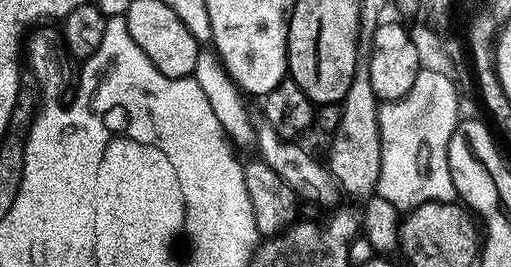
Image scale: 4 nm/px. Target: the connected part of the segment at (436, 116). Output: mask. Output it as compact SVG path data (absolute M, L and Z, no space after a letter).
M422 69L416 75L416 83L412 83L412 91L408 91L408 95L404 95L399 101L388 101L378 106L378 125L390 125L390 141L386 141L386 149L390 149L394 141L402 141L402 129L394 129L394 117L390 117L390 109L406 109L406 149L410 149L414 157L402 157L402 161L406 161L406 165L414 165L414 169L380 167L380 173L386 173L386 177L390 177L388 203L394 205L399 211L409 211L417 207L414 204L414 197L422 197L422 205L428 203L426 197L432 198L433 201L437 201L440 197L446 197L449 201L455 200L454 184L448 167L448 143L452 139L452 131L460 120L458 116L460 93L459 90L454 90L454 83L449 77Z

